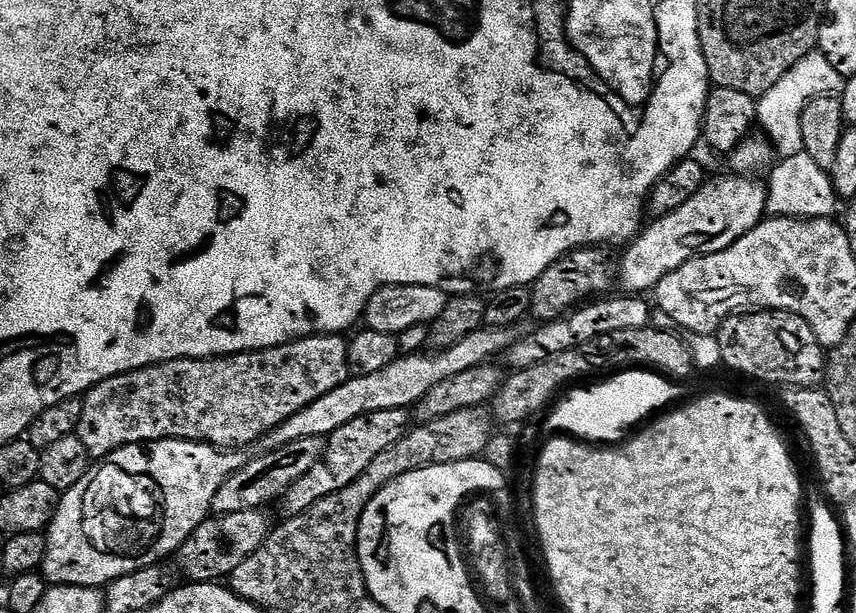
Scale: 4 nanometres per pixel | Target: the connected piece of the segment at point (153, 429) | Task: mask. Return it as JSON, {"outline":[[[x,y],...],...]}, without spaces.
{"outline":[[[317,334],[305,340],[291,340],[277,348],[262,348],[259,352],[149,364],[137,372],[112,376],[101,384],[95,384],[83,397],[82,418],[75,435],[79,436],[82,446],[92,458],[107,458],[127,444],[145,445],[153,440],[194,440],[221,450],[240,450],[245,447],[243,444],[255,445],[282,422],[298,414],[298,410],[322,398],[322,394],[330,394],[330,390],[341,384],[346,363],[345,337],[340,334]]]}

